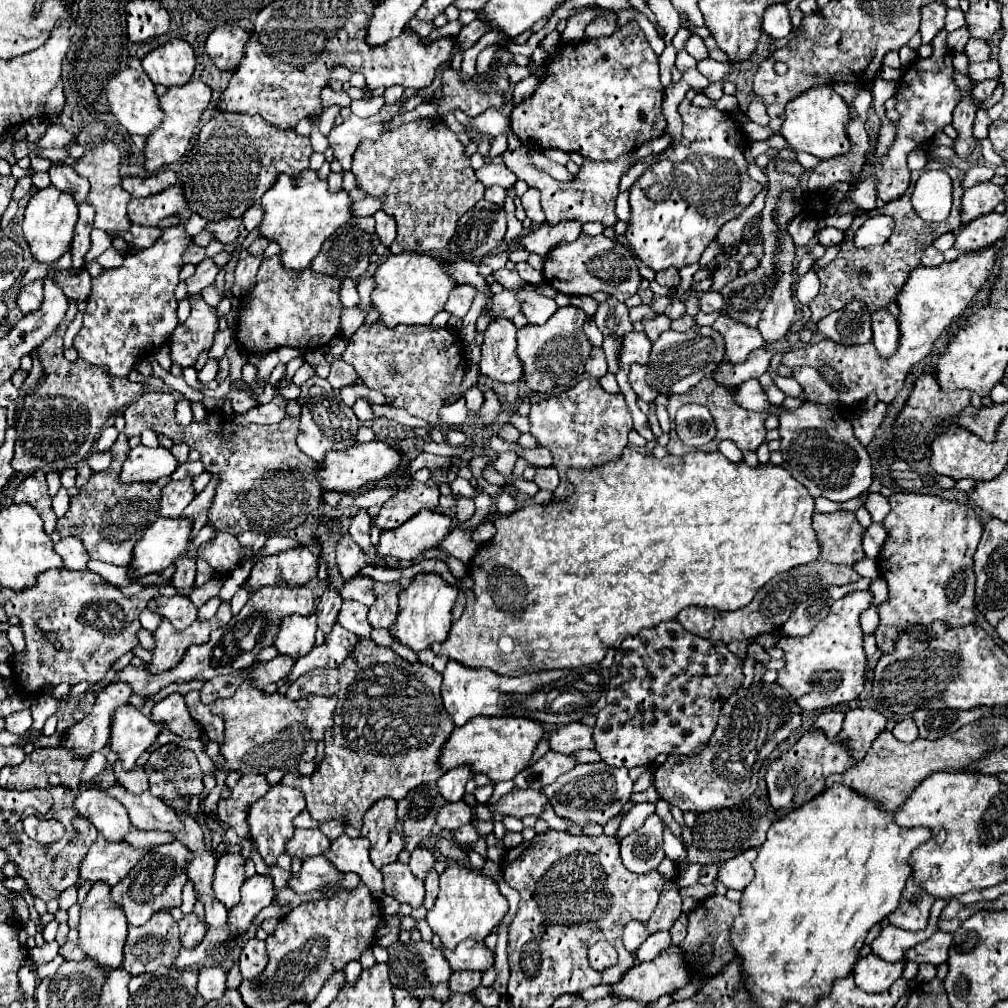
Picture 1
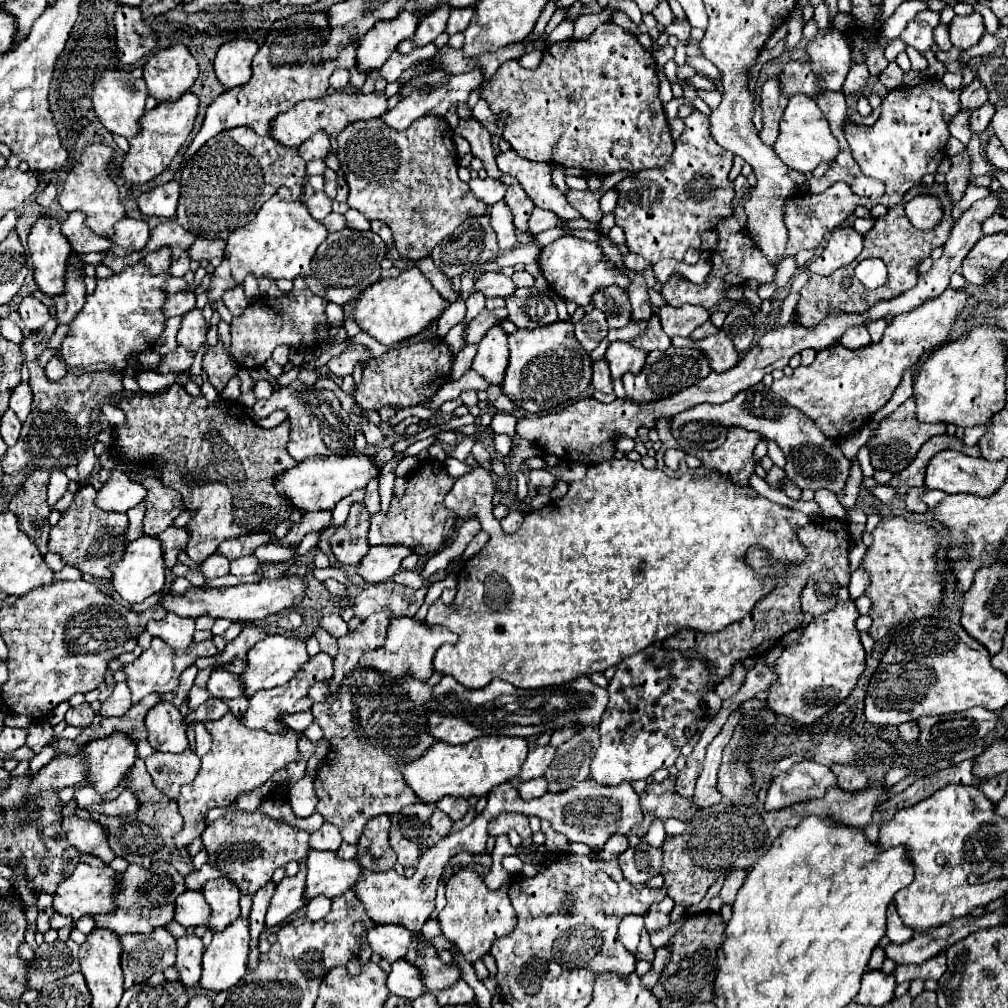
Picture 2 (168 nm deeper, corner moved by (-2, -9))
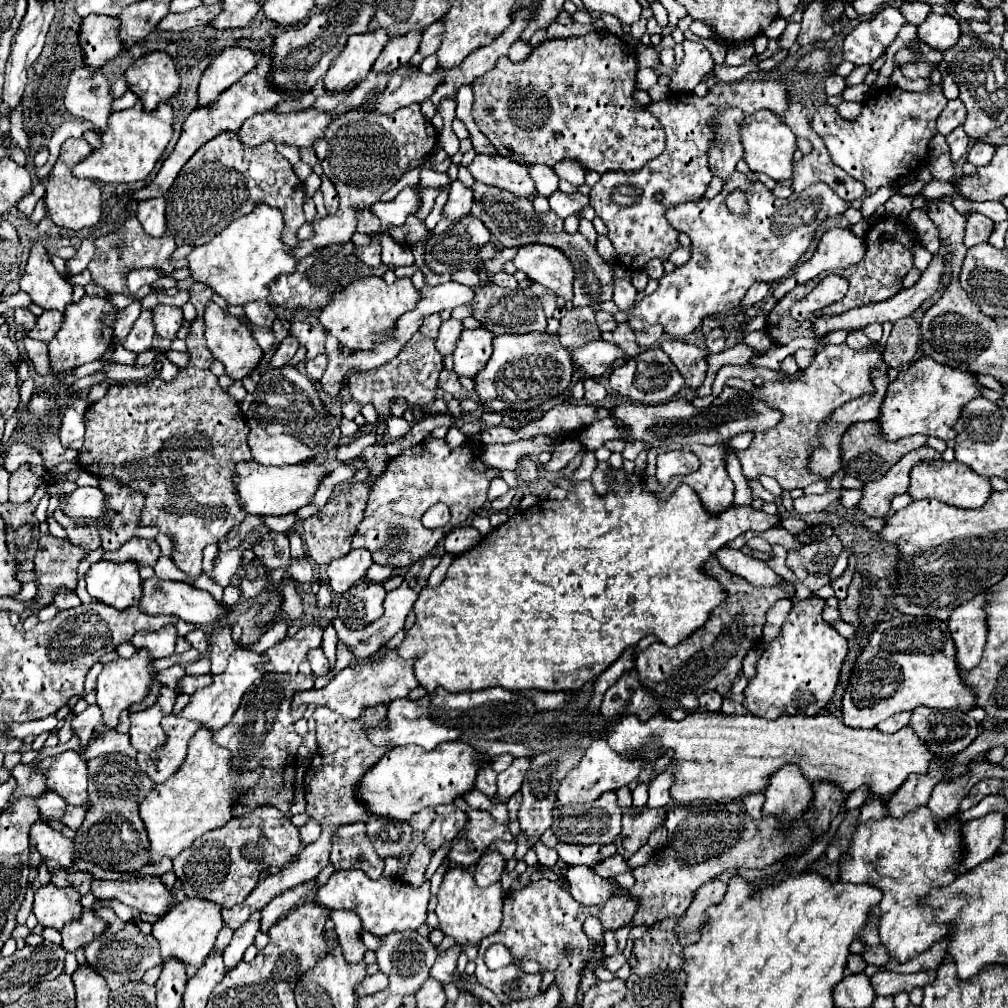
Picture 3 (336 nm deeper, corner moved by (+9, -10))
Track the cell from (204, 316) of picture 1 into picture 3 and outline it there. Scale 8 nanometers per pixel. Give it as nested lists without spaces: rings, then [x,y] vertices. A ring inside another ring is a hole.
[[[156,306],[156,334],[166,340],[176,340],[176,332],[182,328],[184,316],[182,308],[176,306]]]

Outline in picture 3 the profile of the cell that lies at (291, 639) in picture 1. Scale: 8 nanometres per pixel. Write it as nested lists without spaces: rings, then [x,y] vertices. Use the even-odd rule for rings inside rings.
[[[238,646],[230,660],[228,660],[228,668],[224,670],[224,674],[218,674],[218,676],[212,676],[212,686],[204,688],[204,690],[198,690],[192,694],[190,698],[190,704],[182,710],[180,716],[188,718],[188,720],[198,720],[202,726],[206,728],[212,728],[212,730],[218,730],[222,726],[226,726],[230,722],[230,718],[234,716],[234,712],[238,710],[240,706],[240,698],[244,696],[244,692],[258,680],[262,678],[266,672],[260,668],[268,664],[268,656],[266,654],[258,654],[246,646]]]

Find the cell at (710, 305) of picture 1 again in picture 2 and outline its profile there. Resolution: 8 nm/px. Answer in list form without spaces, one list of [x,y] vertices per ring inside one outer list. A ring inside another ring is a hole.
[[[665,305],[659,311],[659,319],[661,319],[663,331],[669,337],[675,337],[675,335],[689,337],[695,327],[703,325],[703,321],[709,319],[709,313],[703,307],[691,307],[691,305],[671,307],[671,305]]]

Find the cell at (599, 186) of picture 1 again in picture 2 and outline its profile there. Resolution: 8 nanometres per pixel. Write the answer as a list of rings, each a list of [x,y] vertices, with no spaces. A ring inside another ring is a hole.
[[[505,151],[505,153],[497,155],[497,165],[499,165],[501,173],[505,173],[521,183],[521,187],[525,189],[525,193],[529,195],[529,199],[533,199],[533,203],[537,207],[553,211],[559,219],[579,217],[579,213],[569,205],[567,197],[563,197],[555,189],[555,185],[551,181],[551,173],[547,171],[545,163],[527,161],[527,159],[521,159],[519,155],[515,155],[515,151]]]

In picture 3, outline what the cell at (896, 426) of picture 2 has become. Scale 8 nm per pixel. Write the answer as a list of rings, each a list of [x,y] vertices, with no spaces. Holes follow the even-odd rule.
[[[868,420],[868,422],[856,422],[852,424],[844,436],[842,436],[842,446],[844,446],[844,454],[842,454],[842,470],[854,478],[860,478],[862,482],[870,482],[880,478],[882,474],[886,474],[904,454],[908,454],[910,450],[916,450],[920,446],[924,446],[928,440],[928,436],[924,434],[914,434],[914,436],[906,436],[900,440],[886,440],[880,434],[880,422],[878,420]]]

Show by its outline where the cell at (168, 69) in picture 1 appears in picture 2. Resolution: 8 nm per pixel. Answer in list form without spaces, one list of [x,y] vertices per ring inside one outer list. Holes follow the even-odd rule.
[[[171,45],[157,51],[143,65],[147,91],[157,101],[175,101],[187,93],[199,75],[197,59],[185,45]]]

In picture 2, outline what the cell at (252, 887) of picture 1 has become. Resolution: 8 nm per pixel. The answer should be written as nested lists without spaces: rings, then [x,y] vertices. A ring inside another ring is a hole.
[[[237,919],[221,933],[213,935],[203,955],[203,975],[199,987],[205,991],[227,991],[245,973],[249,959],[249,921]]]

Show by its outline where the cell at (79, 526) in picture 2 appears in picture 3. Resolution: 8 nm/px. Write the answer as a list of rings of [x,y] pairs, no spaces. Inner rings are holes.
[[[42,534],[38,540],[38,552],[34,556],[34,570],[38,580],[38,596],[36,606],[26,610],[22,614],[22,620],[34,612],[40,610],[44,604],[52,604],[52,594],[60,586],[66,586],[70,590],[76,588],[78,580],[78,564],[80,560],[88,556],[88,552],[82,546],[74,546],[68,538],[54,538],[52,534]]]

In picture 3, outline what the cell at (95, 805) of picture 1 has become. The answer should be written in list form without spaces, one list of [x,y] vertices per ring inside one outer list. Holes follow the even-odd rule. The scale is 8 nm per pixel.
[[[38,820],[32,826],[30,840],[36,844],[36,848],[42,854],[42,858],[56,860],[58,864],[62,864],[66,868],[70,868],[72,862],[76,860],[74,840],[72,838],[66,838],[60,830],[54,830],[48,822]]]

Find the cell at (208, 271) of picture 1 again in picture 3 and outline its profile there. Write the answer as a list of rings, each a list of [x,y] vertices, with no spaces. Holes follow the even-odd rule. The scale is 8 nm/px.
[[[144,310],[140,314],[140,318],[134,322],[126,342],[124,342],[124,348],[126,350],[132,350],[136,354],[144,352],[144,350],[150,350],[152,346],[152,338],[154,338],[154,322],[152,322],[152,310]]]

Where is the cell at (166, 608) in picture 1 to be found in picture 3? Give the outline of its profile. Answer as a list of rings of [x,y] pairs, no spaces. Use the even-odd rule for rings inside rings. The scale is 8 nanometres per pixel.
[[[166,624],[156,632],[136,632],[136,636],[132,636],[132,644],[136,648],[148,648],[152,652],[152,656],[156,658],[166,658],[170,654],[174,654],[174,644],[176,644],[178,632],[174,624]]]

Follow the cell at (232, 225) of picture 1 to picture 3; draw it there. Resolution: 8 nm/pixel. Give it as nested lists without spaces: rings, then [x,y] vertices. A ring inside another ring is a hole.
[[[184,244],[184,246],[178,246],[176,252],[172,254],[172,264],[174,268],[188,268],[188,254],[192,252],[192,246]]]

